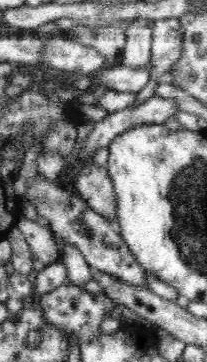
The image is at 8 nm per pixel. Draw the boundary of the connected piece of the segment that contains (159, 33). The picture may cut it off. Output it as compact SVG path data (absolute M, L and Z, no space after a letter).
M171 18L154 22L152 31L152 66L151 78L147 86L142 88L131 106L137 106L153 96L159 76L169 71L175 62L179 62L183 54L183 35L181 20Z

